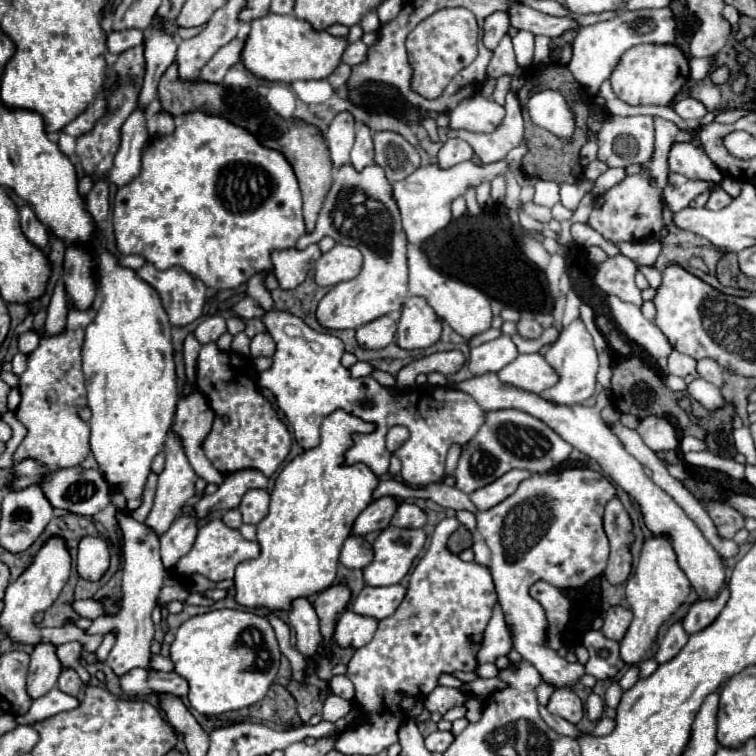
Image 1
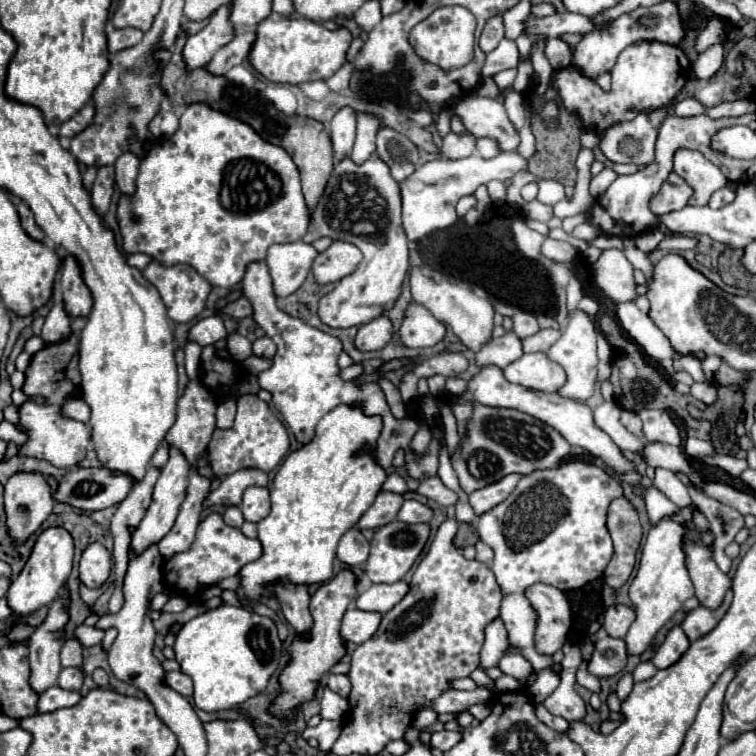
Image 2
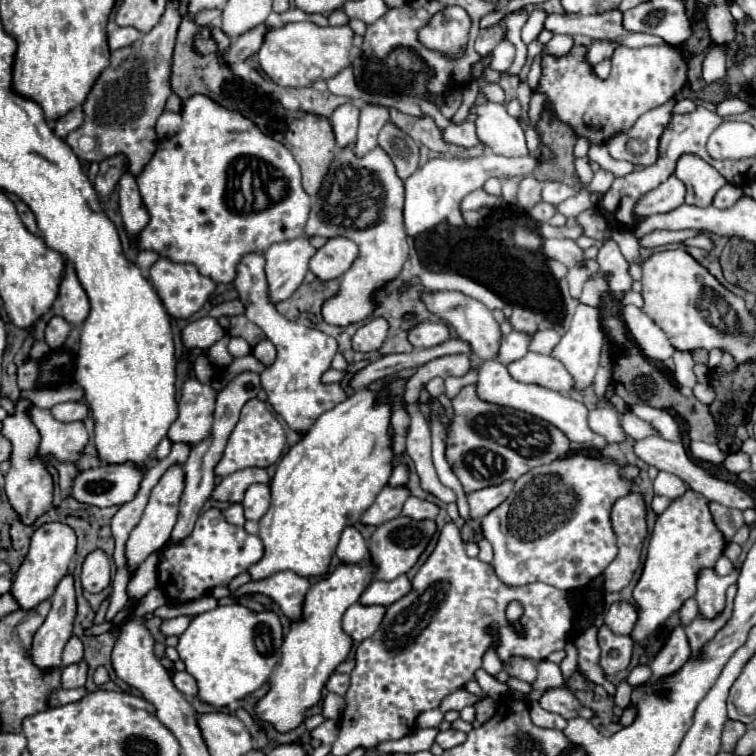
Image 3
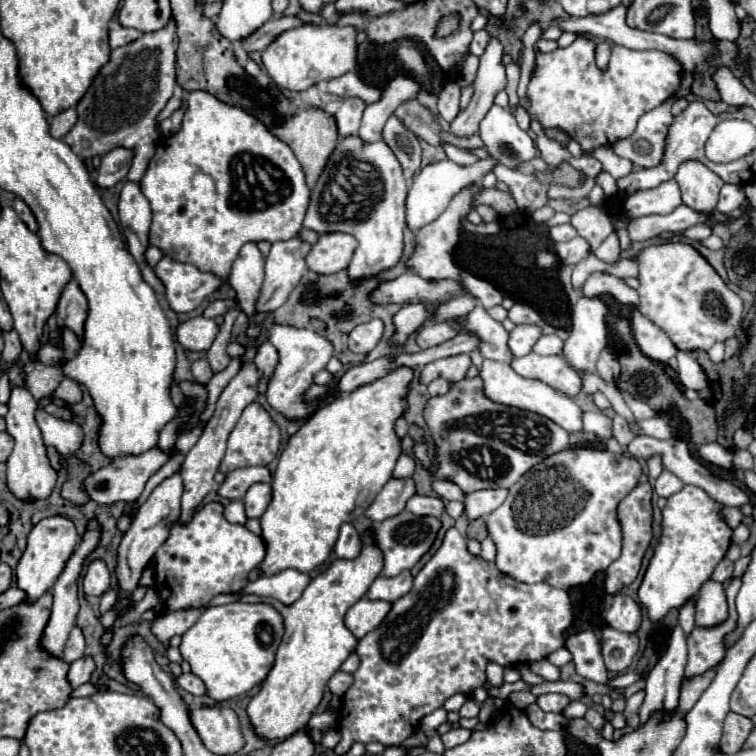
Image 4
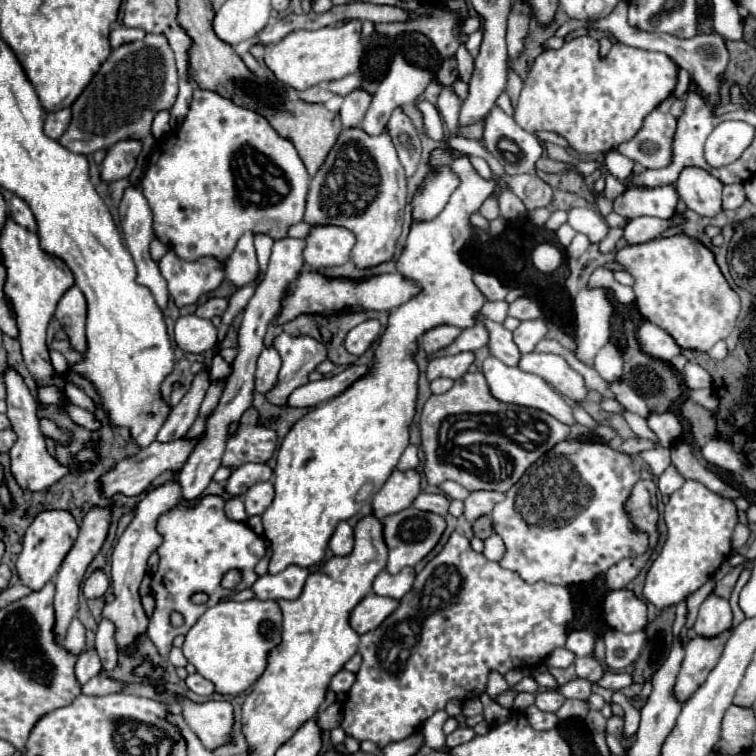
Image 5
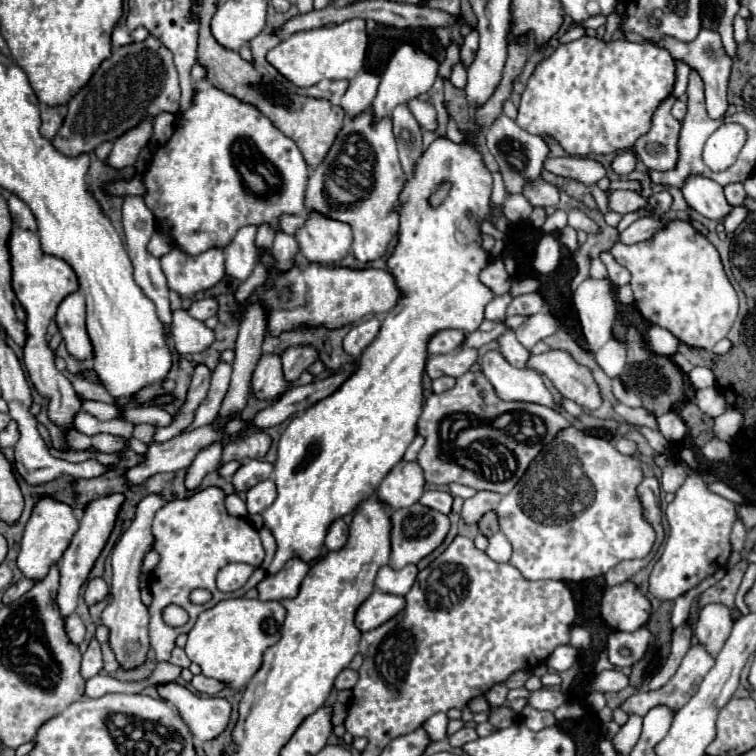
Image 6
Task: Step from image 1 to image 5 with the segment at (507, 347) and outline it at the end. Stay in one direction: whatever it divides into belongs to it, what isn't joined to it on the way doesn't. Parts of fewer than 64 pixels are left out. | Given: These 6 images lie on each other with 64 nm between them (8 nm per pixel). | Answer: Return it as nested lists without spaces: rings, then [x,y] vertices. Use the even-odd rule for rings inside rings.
[[[544,318],[538,320],[528,320],[522,322],[512,334],[514,334],[514,344],[522,354],[528,354],[534,350],[534,346],[546,336],[548,332],[548,322]]]

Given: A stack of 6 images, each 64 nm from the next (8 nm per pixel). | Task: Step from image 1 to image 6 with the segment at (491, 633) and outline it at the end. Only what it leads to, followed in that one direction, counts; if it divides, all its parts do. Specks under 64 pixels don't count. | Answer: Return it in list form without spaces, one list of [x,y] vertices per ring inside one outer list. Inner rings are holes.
[[[498,682],[494,684],[488,692],[486,692],[486,700],[492,704],[492,706],[504,706],[506,704],[506,694],[508,694],[508,686],[504,682]]]

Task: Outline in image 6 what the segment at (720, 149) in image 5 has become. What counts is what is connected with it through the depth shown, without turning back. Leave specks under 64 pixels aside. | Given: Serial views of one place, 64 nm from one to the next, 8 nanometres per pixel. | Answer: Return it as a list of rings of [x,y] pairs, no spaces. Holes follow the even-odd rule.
[[[722,124],[706,140],[706,146],[704,146],[704,162],[708,164],[708,168],[714,172],[730,168],[736,162],[746,138],[748,138],[748,132],[744,126]]]

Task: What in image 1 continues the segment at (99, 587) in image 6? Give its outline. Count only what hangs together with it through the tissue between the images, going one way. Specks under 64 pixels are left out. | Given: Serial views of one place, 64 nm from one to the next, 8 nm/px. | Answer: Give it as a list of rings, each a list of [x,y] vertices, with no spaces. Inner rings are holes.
[[[84,536],[78,544],[78,574],[86,580],[100,580],[100,576],[108,570],[110,552],[108,544],[98,536]]]

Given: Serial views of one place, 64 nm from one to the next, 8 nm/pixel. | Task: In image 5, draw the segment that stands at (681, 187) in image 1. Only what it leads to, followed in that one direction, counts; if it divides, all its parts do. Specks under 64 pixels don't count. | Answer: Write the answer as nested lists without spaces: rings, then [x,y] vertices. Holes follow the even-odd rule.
[[[674,184],[658,188],[628,188],[614,200],[614,212],[626,218],[638,216],[658,216],[670,218],[676,212],[678,192]]]

